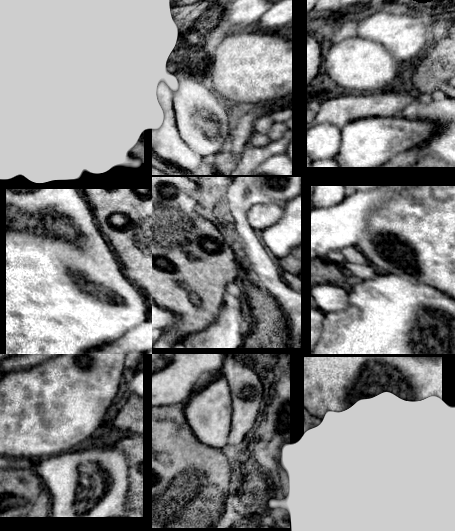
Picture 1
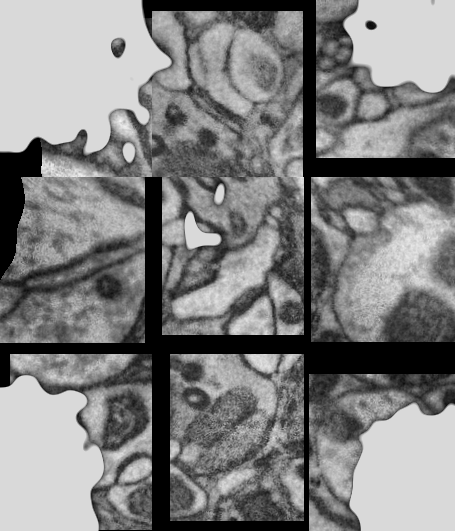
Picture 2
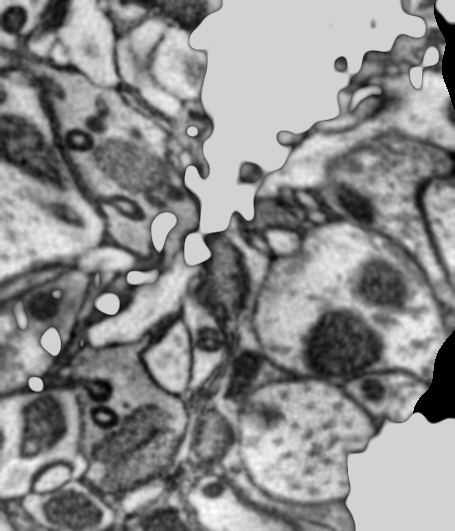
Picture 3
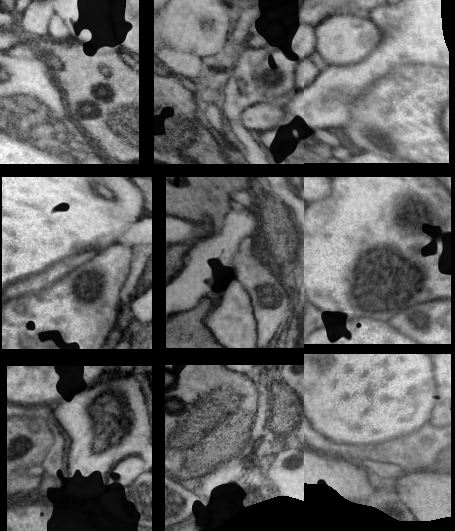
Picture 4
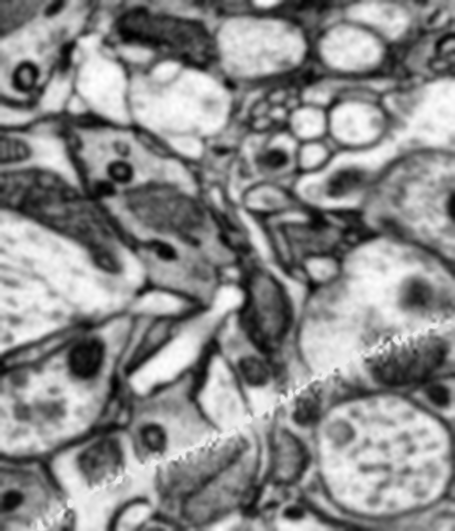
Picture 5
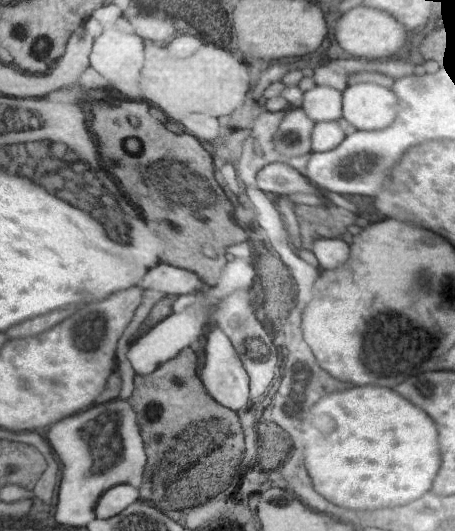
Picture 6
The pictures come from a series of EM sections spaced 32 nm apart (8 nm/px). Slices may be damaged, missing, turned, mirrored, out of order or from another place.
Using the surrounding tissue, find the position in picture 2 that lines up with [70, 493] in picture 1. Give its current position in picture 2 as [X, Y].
[100, 427]

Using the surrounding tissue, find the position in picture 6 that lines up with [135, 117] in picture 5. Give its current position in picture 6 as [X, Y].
[149, 92]

